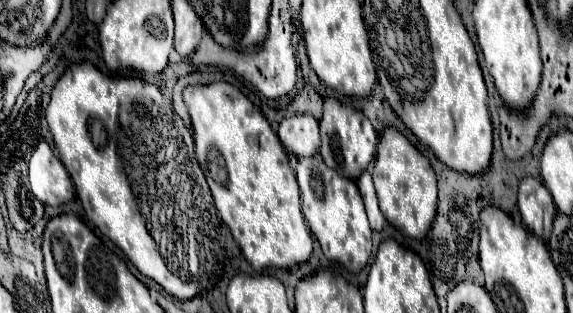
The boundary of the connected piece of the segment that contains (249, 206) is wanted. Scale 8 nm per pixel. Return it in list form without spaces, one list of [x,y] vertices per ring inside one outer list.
[[[227,82],[195,84],[183,90],[183,100],[187,104],[193,138],[197,148],[197,162],[205,172],[207,184],[211,188],[217,212],[221,220],[229,226],[233,238],[239,242],[243,256],[257,270],[261,268],[289,268],[293,264],[309,260],[313,252],[313,240],[301,212],[301,194],[297,186],[295,172],[289,168],[283,144],[271,130],[269,122],[263,118],[259,108],[235,86]]]

